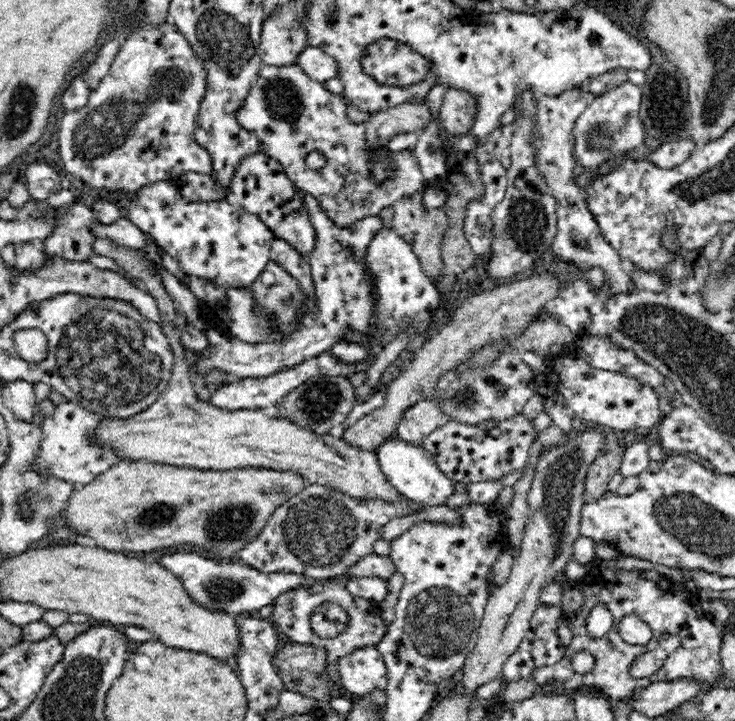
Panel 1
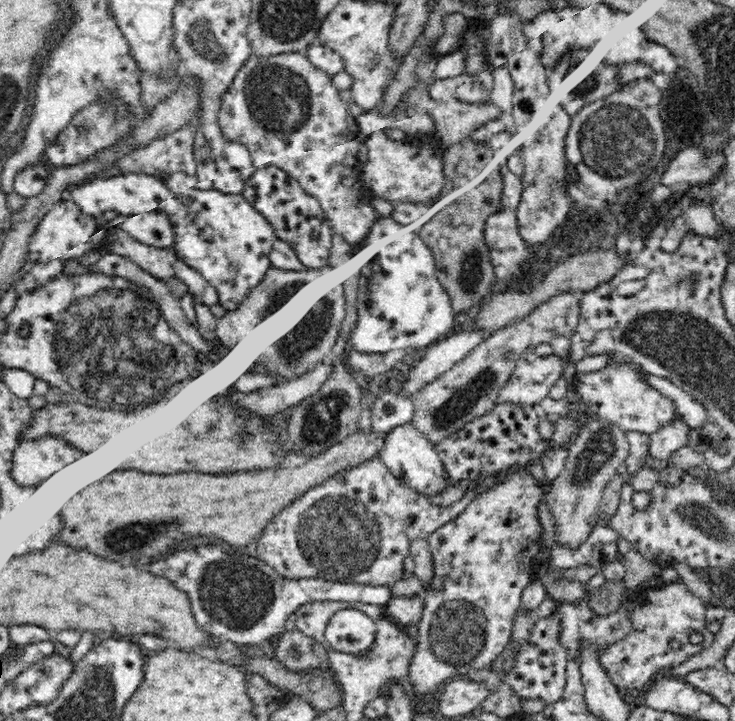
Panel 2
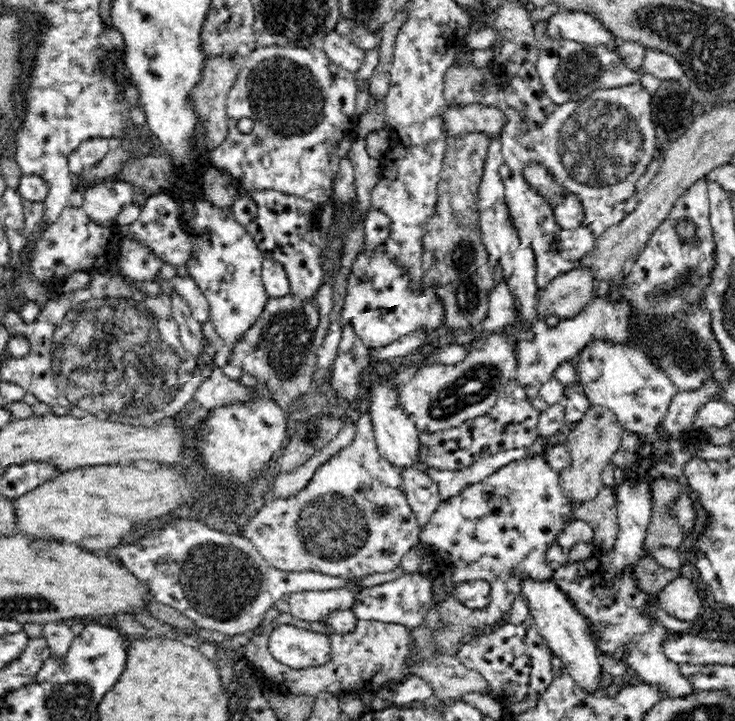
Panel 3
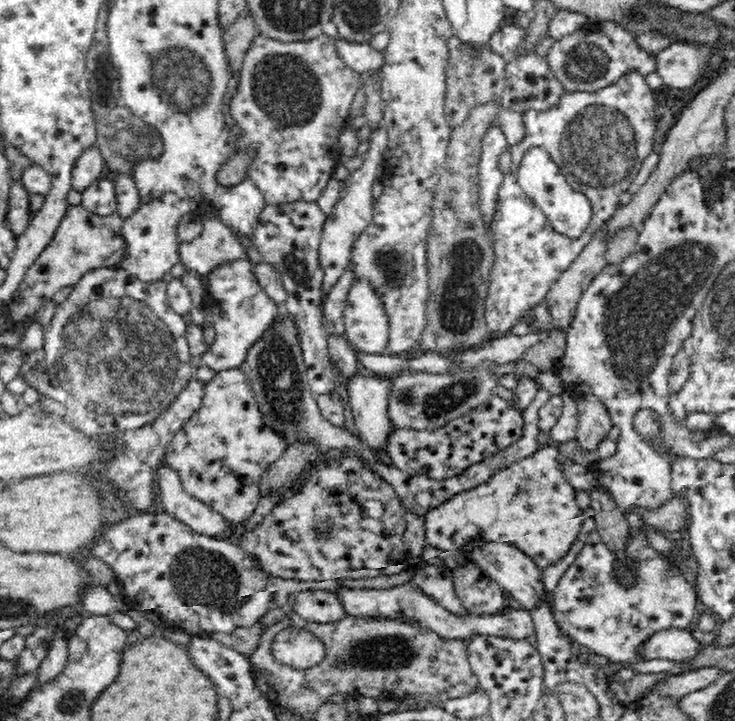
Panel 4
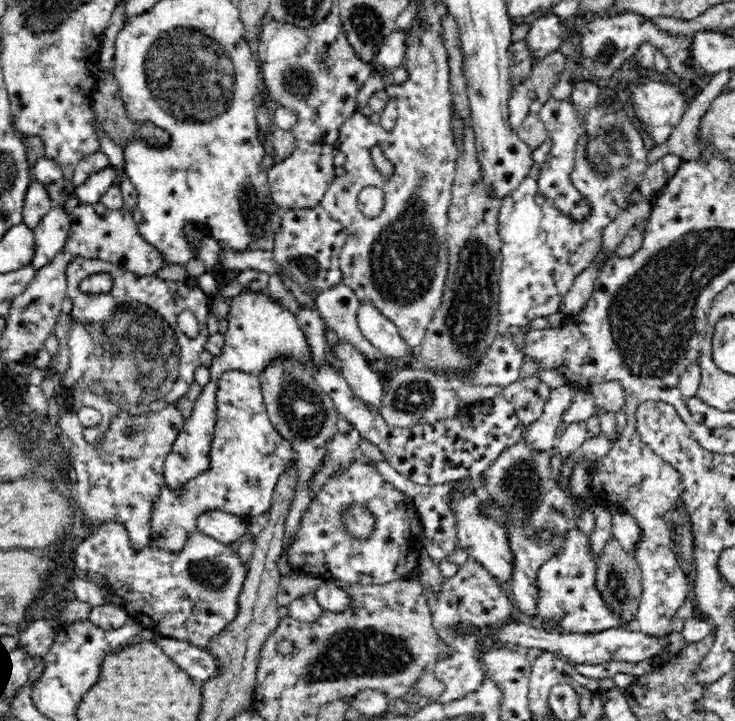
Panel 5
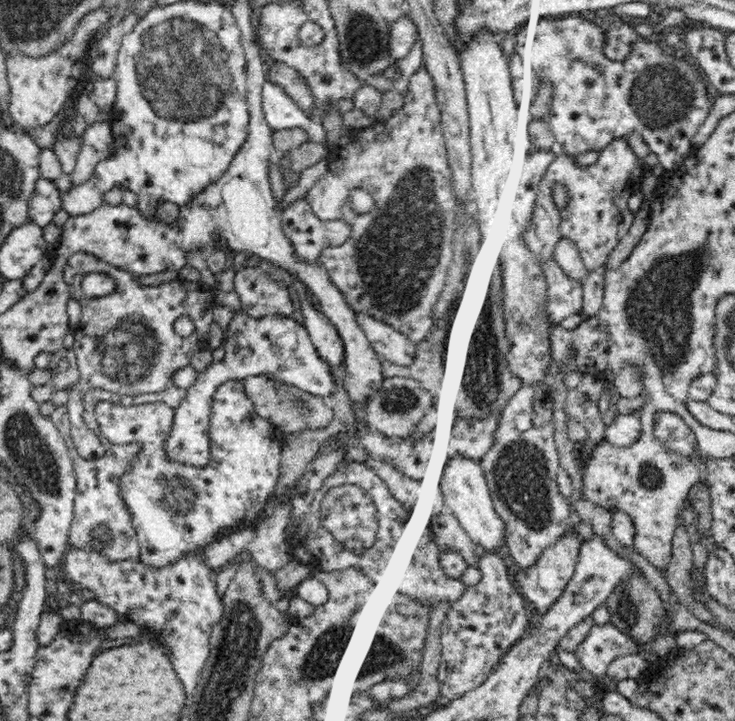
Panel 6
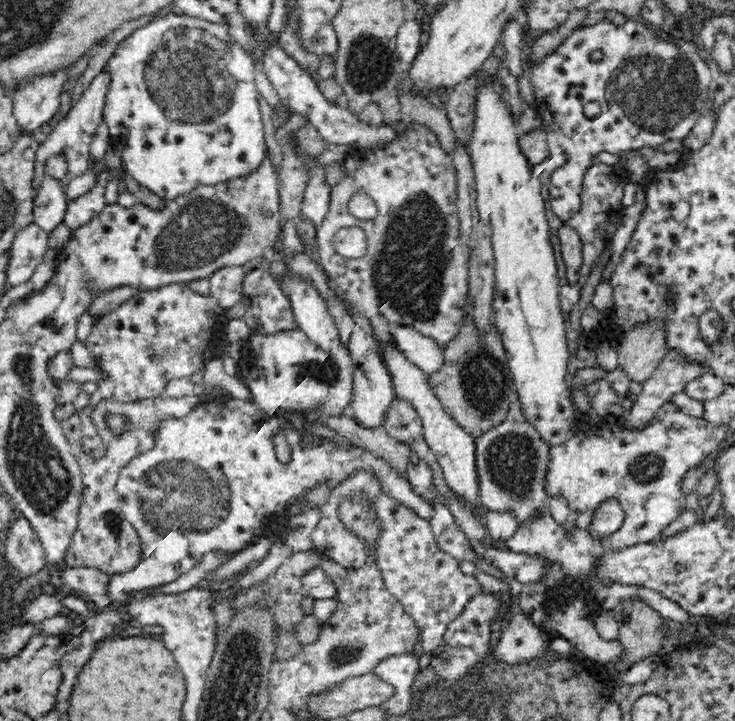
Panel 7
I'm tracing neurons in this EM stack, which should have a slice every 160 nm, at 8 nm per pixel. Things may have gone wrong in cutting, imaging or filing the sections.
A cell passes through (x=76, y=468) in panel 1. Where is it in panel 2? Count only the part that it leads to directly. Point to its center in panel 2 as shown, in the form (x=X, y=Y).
(x=34, y=460)

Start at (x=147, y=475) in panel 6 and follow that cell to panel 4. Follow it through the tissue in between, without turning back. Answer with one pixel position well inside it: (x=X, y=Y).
(x=220, y=455)

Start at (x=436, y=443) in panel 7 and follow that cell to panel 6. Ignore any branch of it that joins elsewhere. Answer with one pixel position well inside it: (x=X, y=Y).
(x=466, y=494)

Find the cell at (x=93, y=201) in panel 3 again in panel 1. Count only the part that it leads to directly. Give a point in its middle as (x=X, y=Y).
(x=221, y=242)

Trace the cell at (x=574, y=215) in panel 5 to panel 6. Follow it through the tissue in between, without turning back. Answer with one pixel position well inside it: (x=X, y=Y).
(x=652, y=93)

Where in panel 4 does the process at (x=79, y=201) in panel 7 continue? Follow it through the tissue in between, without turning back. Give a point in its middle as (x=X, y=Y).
(x=167, y=45)

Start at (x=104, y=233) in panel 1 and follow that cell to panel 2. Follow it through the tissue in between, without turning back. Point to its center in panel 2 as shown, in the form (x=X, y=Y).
(x=154, y=228)

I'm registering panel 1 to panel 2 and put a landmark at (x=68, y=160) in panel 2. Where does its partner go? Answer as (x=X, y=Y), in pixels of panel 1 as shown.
(x=82, y=164)

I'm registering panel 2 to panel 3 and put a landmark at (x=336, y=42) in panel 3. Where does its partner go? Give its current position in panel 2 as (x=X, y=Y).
(x=332, y=42)

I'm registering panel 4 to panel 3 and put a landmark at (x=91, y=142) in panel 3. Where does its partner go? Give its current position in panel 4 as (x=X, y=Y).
(x=88, y=142)

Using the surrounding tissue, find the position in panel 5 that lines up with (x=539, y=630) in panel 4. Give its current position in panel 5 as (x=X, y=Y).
(x=531, y=632)

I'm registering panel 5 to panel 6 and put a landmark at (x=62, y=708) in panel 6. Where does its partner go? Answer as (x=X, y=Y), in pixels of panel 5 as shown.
(x=64, y=708)

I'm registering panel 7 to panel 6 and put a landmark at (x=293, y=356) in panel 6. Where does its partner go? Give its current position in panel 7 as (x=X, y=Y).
(x=298, y=364)

